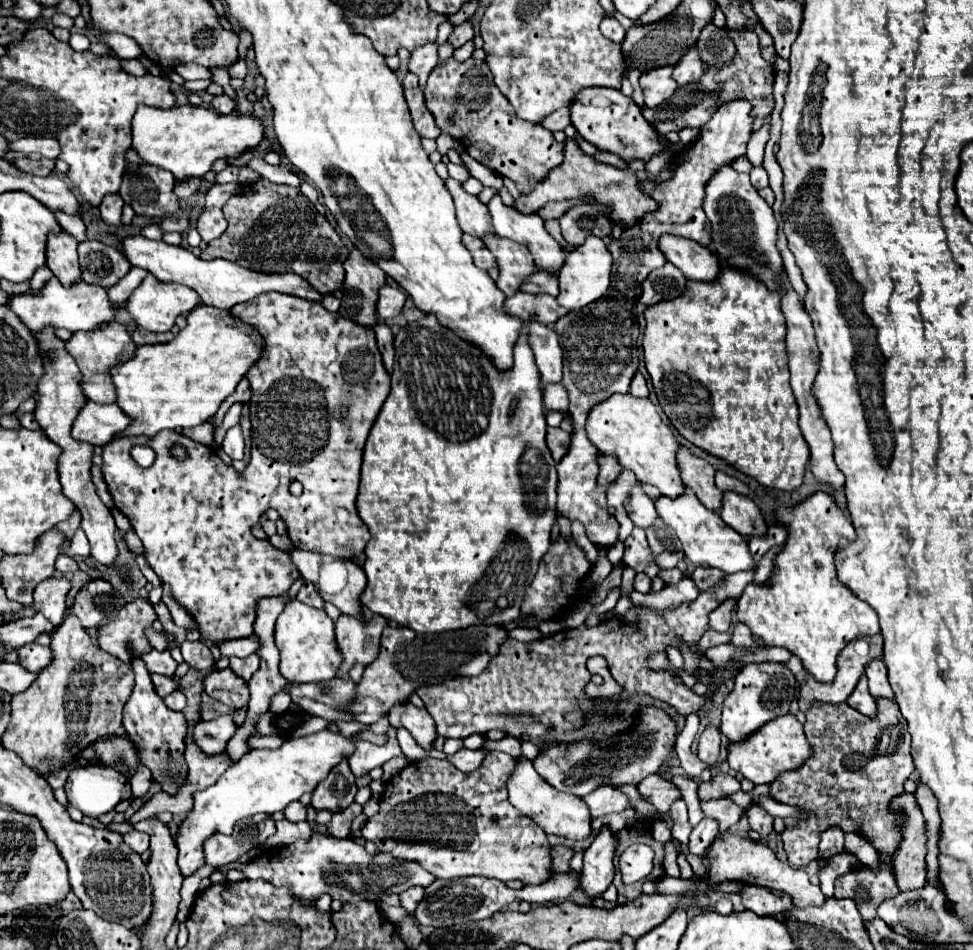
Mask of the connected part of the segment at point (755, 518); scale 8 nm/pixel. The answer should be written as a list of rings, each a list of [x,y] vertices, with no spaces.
[[[725,492],[719,514],[733,530],[737,530],[743,536],[761,536],[767,532],[765,520],[757,504],[749,496],[737,492]]]

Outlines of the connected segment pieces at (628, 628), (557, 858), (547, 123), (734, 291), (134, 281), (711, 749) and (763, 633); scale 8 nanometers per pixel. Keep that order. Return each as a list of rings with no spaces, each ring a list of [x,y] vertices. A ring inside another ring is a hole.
[[[701,594],[691,606],[681,606],[671,614],[655,614],[655,610],[631,608],[623,616],[615,614],[601,624],[575,630],[563,630],[555,636],[539,638],[535,642],[507,640],[501,646],[499,658],[491,662],[483,674],[475,678],[453,678],[435,686],[419,686],[417,694],[429,706],[429,714],[435,720],[437,734],[441,738],[467,738],[473,732],[485,734],[489,730],[501,730],[515,738],[535,738],[535,728],[545,730],[569,730],[581,724],[581,716],[587,712],[589,698],[583,688],[591,680],[585,668],[587,658],[601,654],[607,658],[615,680],[623,686],[623,694],[615,698],[631,698],[633,694],[651,694],[677,708],[679,714],[697,712],[703,706],[703,698],[693,694],[691,688],[673,682],[673,672],[655,672],[647,666],[649,654],[677,646],[681,640],[695,644],[707,630],[709,612],[719,602],[711,594]]]
[[[557,844],[551,848],[551,868],[553,872],[569,872],[569,860],[573,858],[573,850]]]
[[[569,108],[555,110],[555,112],[549,114],[541,124],[543,124],[543,128],[547,128],[547,130],[551,130],[551,132],[563,130],[567,124],[571,124],[571,120],[569,120]]]
[[[723,264],[719,270],[717,280],[713,282],[695,282],[689,280],[687,288],[683,290],[681,296],[677,296],[675,300],[665,300],[659,302],[655,306],[649,306],[645,310],[645,336],[643,336],[643,350],[645,350],[645,366],[647,372],[653,380],[653,388],[659,396],[659,404],[663,408],[663,412],[667,414],[667,418],[671,420],[671,424],[679,430],[681,436],[685,436],[691,444],[703,448],[705,452],[719,456],[723,460],[727,460],[729,464],[737,466],[741,472],[753,476],[759,484],[769,486],[769,488],[779,488],[779,490],[795,490],[797,486],[801,486],[803,482],[803,474],[805,474],[805,466],[809,462],[809,446],[799,430],[799,412],[795,406],[795,396],[793,390],[789,386],[789,370],[787,370],[787,354],[785,354],[785,322],[783,322],[783,314],[781,314],[781,294],[777,290],[769,290],[759,278],[751,276],[749,272],[743,272],[741,268],[735,266],[727,266]]]
[[[133,268],[131,274],[127,274],[127,278],[123,278],[117,286],[107,288],[107,296],[115,306],[123,306],[123,302],[131,296],[131,290],[135,290],[135,286],[139,286],[139,282],[145,278],[145,270]]]
[[[707,726],[699,736],[697,756],[707,766],[715,766],[721,762],[721,732],[717,726]]]
[[[823,490],[807,496],[805,500],[797,504],[775,506],[773,514],[775,514],[775,522],[787,530],[787,540],[783,544],[783,550],[777,552],[773,558],[773,570],[771,570],[769,582],[749,584],[743,590],[739,604],[737,604],[739,622],[749,626],[753,636],[761,638],[765,646],[789,648],[795,656],[801,658],[805,670],[813,674],[819,682],[831,682],[835,678],[835,658],[847,646],[847,642],[857,638],[859,634],[861,636],[879,634],[879,618],[875,616],[875,610],[867,602],[859,600],[845,584],[841,584],[835,572],[833,554],[843,534],[847,538],[855,538],[853,524],[843,514],[835,496]]]

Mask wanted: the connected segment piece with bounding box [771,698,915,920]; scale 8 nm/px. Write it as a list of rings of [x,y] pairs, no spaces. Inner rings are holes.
[[[877,698],[877,716],[873,718],[859,714],[845,702],[831,706],[815,704],[805,716],[805,736],[811,744],[811,756],[803,762],[803,766],[781,772],[771,782],[771,796],[777,802],[803,806],[811,812],[807,820],[785,818],[785,830],[781,834],[783,848],[793,866],[805,868],[817,858],[819,830],[839,826],[845,832],[867,836],[881,854],[883,862],[879,870],[859,868],[857,872],[837,878],[835,898],[855,898],[855,888],[865,886],[871,894],[871,902],[857,906],[861,916],[871,920],[877,916],[875,906],[879,902],[899,894],[891,874],[891,856],[901,844],[901,816],[889,812],[889,802],[891,798],[903,794],[903,782],[915,770],[907,722],[899,712],[897,702],[891,698]]]

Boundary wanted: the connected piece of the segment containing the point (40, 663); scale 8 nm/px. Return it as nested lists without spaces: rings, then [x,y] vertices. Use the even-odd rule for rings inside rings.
[[[27,644],[17,650],[19,664],[29,672],[39,672],[51,662],[51,650],[39,644]]]

